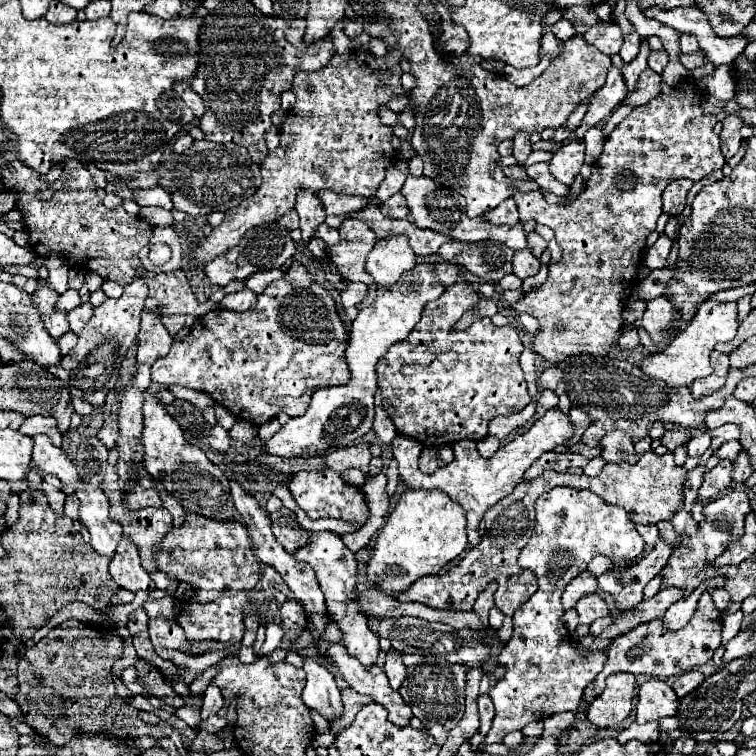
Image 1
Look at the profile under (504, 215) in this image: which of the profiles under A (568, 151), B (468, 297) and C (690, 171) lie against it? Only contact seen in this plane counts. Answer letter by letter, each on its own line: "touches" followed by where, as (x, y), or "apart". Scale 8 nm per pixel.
A: apart
B: apart
C: touches (517, 208)

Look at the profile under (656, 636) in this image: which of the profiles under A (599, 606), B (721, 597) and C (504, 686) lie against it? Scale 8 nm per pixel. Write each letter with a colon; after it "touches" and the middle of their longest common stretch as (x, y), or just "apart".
A: apart
B: touches (713, 602)
C: touches (595, 676)

